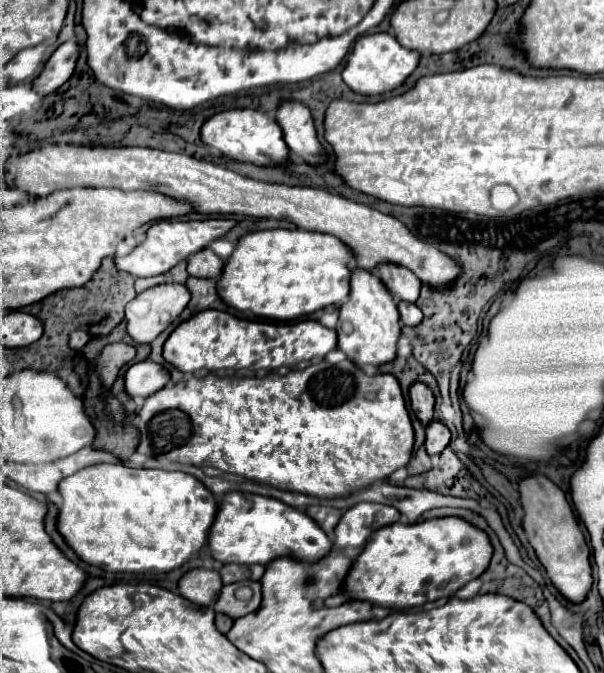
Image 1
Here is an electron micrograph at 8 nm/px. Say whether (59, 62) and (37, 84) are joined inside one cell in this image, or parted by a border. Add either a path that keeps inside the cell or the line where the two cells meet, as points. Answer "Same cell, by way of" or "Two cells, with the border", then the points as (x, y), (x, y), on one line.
Same cell, by way of (53, 75)

